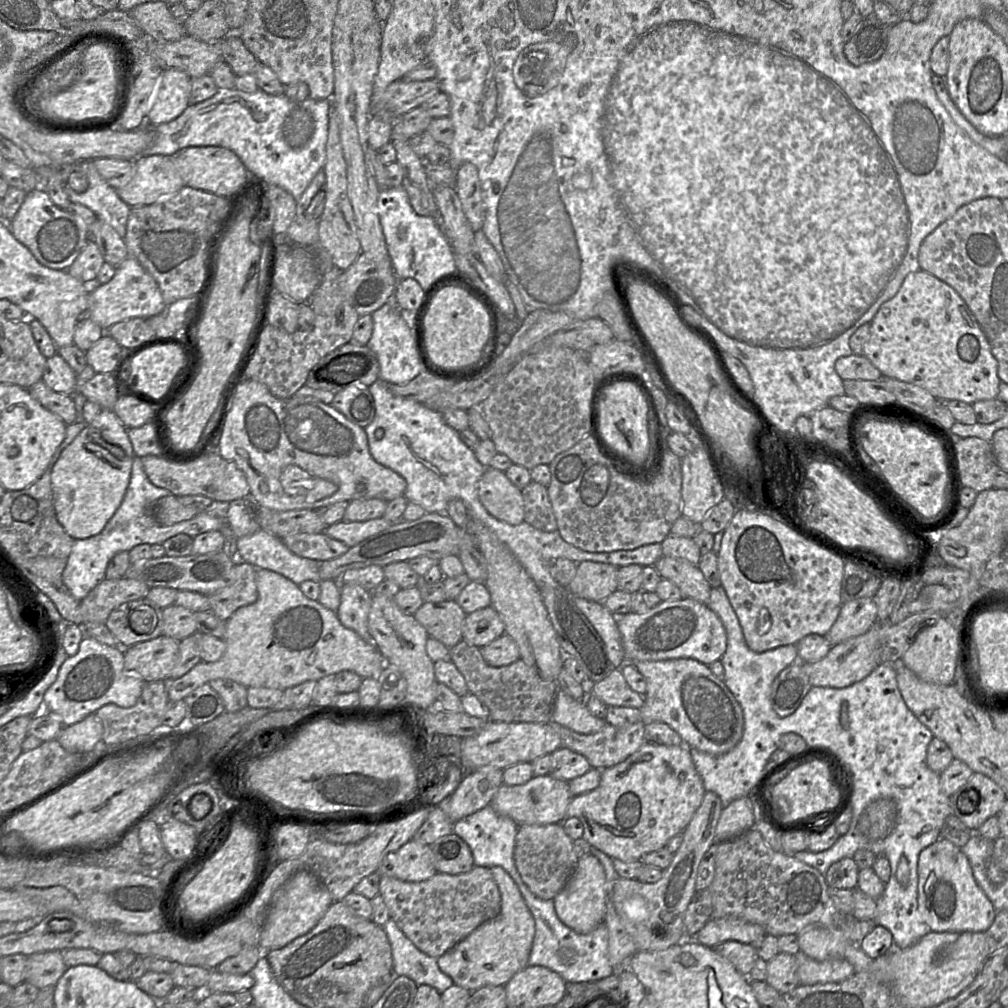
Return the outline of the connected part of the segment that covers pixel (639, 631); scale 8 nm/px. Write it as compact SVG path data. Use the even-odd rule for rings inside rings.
M691 599L661 601L645 613L629 612L617 617L625 663L690 658L705 665L720 660L727 635L719 617L707 605Z

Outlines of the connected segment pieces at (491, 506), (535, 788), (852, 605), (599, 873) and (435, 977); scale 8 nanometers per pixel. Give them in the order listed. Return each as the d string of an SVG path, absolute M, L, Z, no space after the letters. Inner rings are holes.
M487 468L478 482L478 495L490 515L510 525L524 521L524 500L504 472Z
M545 775L533 776L522 785L508 786L502 784L489 805L498 814L513 819L518 825L562 824L567 818L566 811L574 797L570 792L568 782Z
M873 598L848 601L842 604L836 621L825 637L834 646L865 634L877 621L877 605Z
M592 853L579 858L567 884L553 901L560 921L578 934L588 934L602 924L607 910L607 879L599 859Z
M393 919L382 927L391 946L394 976L406 976L417 986L429 985L440 993L454 985L453 980L440 970L437 958L420 951Z

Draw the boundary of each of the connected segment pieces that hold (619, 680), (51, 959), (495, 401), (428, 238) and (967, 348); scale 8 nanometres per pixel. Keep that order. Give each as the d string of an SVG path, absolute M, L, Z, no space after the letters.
M615 668L602 681L590 684L588 694L596 696L607 706L640 709L644 704L644 696L631 689L620 668Z
M61 951L34 953L27 959L26 981L40 990L55 986L67 968Z
M547 347L524 355L479 407L497 453L531 470L539 464L549 465L558 454L590 435L594 381L587 351Z
M401 186L383 188L377 199L380 218L392 268L398 280L412 278L427 292L446 277L462 272L456 268L454 251L434 218L418 215Z
M921 269L909 273L905 277L897 294L881 305L871 322L869 338L863 346L863 355L881 372L882 376L920 386L927 390L938 401L958 400L973 404L980 400L996 399L999 392L1000 379L998 377L998 363L991 353L989 342L974 314L961 296L950 285Z

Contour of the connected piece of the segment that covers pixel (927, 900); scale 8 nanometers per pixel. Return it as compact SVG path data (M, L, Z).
M945 838L924 848L918 857L918 911L934 932L985 932L997 910L977 884L967 856Z

